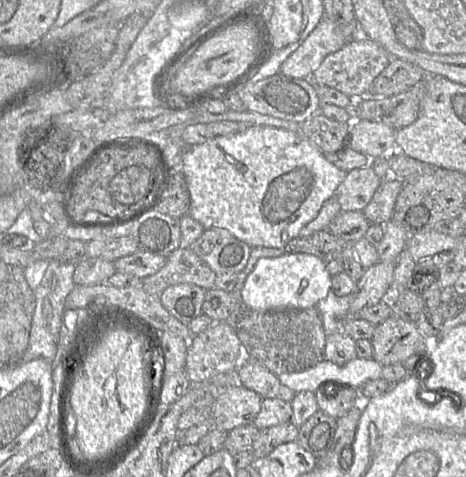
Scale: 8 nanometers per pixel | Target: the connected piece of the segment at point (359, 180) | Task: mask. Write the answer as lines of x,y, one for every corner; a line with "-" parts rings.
370,165
346,173
335,192
341,211
363,211
381,183

